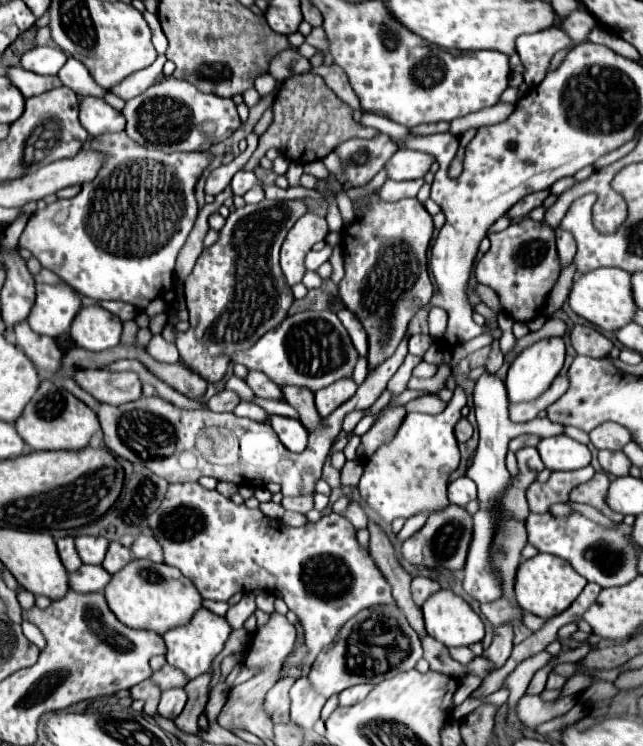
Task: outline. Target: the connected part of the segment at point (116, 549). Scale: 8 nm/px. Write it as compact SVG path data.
M111 542L111 548L107 550L107 556L103 560L103 568L109 572L109 574L115 574L119 572L121 568L125 568L129 562L133 560L133 554L129 548L125 548L123 544L119 542Z

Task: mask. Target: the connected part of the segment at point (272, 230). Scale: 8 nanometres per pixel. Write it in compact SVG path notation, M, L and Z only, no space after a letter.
M263 200L259 204L247 204L229 214L225 226L219 230L219 238L213 246L205 248L193 268L193 272L185 280L185 300L189 310L191 328L185 334L175 338L179 356L185 364L189 364L197 374L201 374L209 382L219 382L229 364L215 364L229 360L231 352L239 352L249 348L263 336L267 330L275 328L285 316L293 302L293 292L285 282L285 276L279 268L279 250L289 232L289 228L307 212L307 204L303 200Z

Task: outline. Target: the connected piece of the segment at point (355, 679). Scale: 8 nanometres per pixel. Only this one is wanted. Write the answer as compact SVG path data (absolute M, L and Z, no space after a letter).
M397 606L367 608L339 630L335 644L331 644L331 648L327 648L327 652L315 660L307 678L317 694L331 698L333 694L339 694L355 684L379 684L381 680L393 678L403 670L411 670L421 658L421 640Z

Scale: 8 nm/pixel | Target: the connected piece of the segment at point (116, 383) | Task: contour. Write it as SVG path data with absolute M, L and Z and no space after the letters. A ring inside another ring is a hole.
M77 370L75 382L95 396L99 402L123 404L143 396L141 380L135 372L109 372L109 370Z

